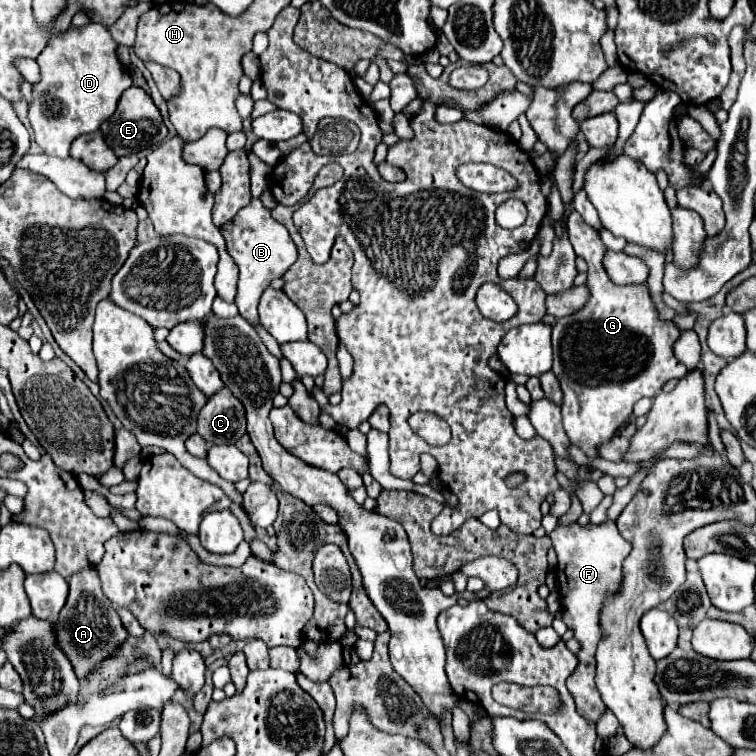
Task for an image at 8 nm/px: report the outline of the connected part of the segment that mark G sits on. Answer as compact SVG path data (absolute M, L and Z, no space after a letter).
M575 210L567 218L567 228L575 254L585 258L589 266L587 286L591 298L579 312L555 322L553 374L563 388L565 432L571 444L593 458L597 448L607 444L617 428L627 422L637 400L655 396L667 380L685 376L687 366L673 356L673 342L681 332L673 320L661 320L647 286L617 286L609 280L603 266L607 248L599 232L583 222Z

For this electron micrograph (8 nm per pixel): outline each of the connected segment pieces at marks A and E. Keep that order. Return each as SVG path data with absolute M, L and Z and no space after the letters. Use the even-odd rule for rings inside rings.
M81 570L79 574L73 574L69 580L69 590L71 592L63 610L59 612L57 620L53 620L53 630L57 646L69 658L77 678L83 680L95 672L103 660L113 656L123 642L127 642L129 632L125 630L113 602L109 602L109 598L103 594L99 574L95 570Z
M131 86L121 96L115 114L107 122L103 122L101 132L105 136L107 146L115 152L115 156L121 158L121 156L129 156L129 154L135 154L139 150L145 150L145 148L151 148L155 144L163 142L167 136L167 126L163 124L163 118L159 114L157 106L153 104L151 96L143 88Z

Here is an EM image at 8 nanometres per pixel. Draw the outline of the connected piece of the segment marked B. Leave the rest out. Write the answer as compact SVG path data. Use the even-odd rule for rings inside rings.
M253 198L249 206L241 208L239 214L221 228L223 238L227 242L227 252L239 266L239 286L237 286L237 298L235 304L239 308L239 314L249 320L251 324L257 322L257 304L265 288L269 288L271 280L281 278L283 272L295 262L297 248L283 224L279 224L271 212L261 204L259 198Z

